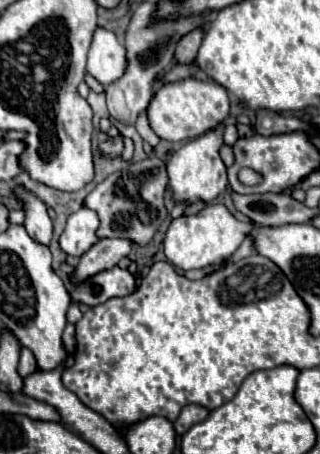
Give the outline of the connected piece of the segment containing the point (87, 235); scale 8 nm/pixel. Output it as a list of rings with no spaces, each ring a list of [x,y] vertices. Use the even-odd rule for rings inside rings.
[[[81,208],[67,218],[65,230],[59,236],[59,248],[67,256],[85,254],[91,244],[95,244],[95,228],[99,226],[99,218],[89,208]]]

